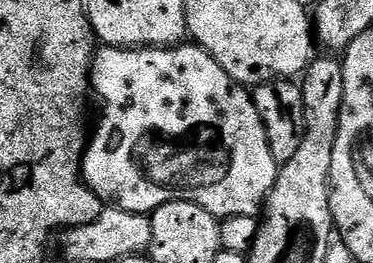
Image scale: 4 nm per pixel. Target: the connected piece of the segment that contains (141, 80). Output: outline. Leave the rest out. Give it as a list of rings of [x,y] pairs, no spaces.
[[[183,42],[176,44],[172,48],[111,48],[109,46],[102,46],[94,53],[94,65],[90,68],[90,87],[93,95],[102,99],[102,117],[98,120],[98,129],[93,129],[92,135],[89,137],[86,145],[86,153],[82,159],[82,179],[85,180],[87,186],[96,193],[103,202],[109,202],[113,207],[124,210],[125,212],[141,212],[149,214],[155,212],[160,206],[164,206],[173,200],[183,200],[184,202],[192,202],[196,206],[200,206],[204,210],[208,210],[208,214],[225,218],[227,216],[235,216],[236,214],[248,214],[249,216],[258,216],[263,211],[266,199],[269,198],[270,192],[274,188],[274,183],[278,181],[278,174],[280,165],[272,158],[272,150],[268,146],[268,138],[266,137],[266,127],[260,118],[260,114],[254,105],[254,97],[243,85],[236,84],[230,75],[225,72],[220,66],[220,62],[216,62],[216,58],[212,58],[203,48],[198,47],[194,42]]]

